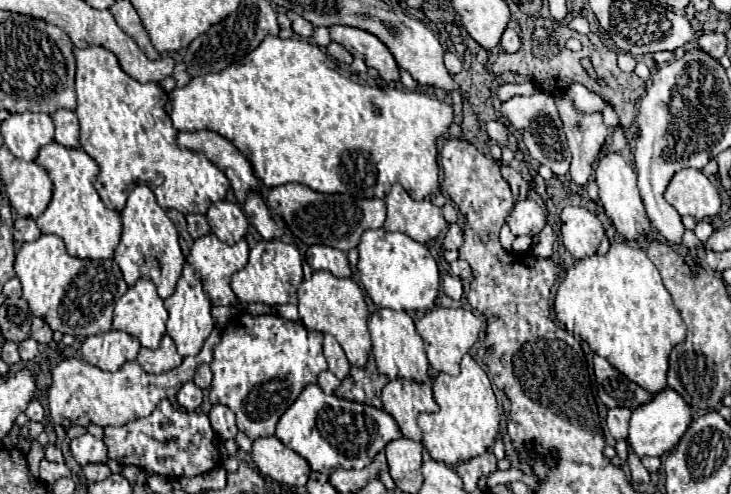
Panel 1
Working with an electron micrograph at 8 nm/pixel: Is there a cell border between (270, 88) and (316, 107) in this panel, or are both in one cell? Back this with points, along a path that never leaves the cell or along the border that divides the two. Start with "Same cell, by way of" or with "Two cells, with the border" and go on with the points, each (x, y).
Same cell, by way of (280, 86)

